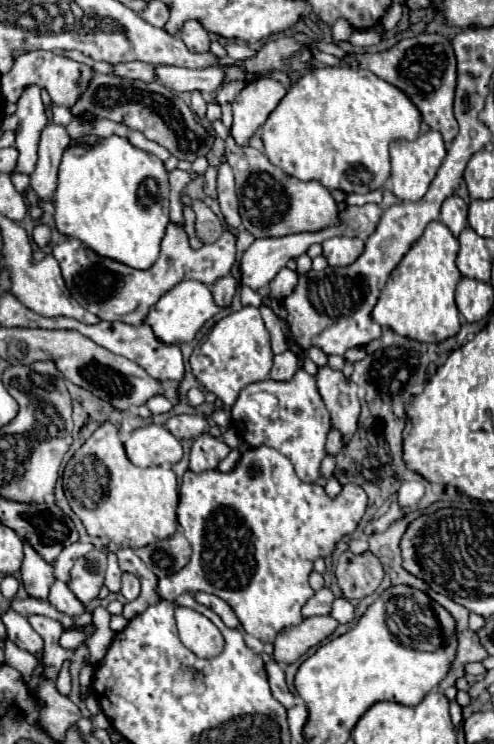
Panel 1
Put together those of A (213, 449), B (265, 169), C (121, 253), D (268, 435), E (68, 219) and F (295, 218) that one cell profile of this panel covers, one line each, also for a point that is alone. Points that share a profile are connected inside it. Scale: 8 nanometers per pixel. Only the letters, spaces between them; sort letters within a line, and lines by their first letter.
A
B F
C E
D

